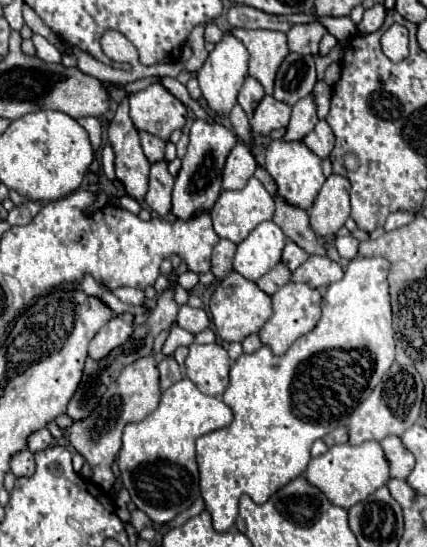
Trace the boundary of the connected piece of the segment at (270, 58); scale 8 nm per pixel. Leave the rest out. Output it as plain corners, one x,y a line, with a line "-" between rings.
235,28
233,36
239,38
249,52
249,76
261,82
265,94
273,94
275,74
289,54
285,34
273,30

